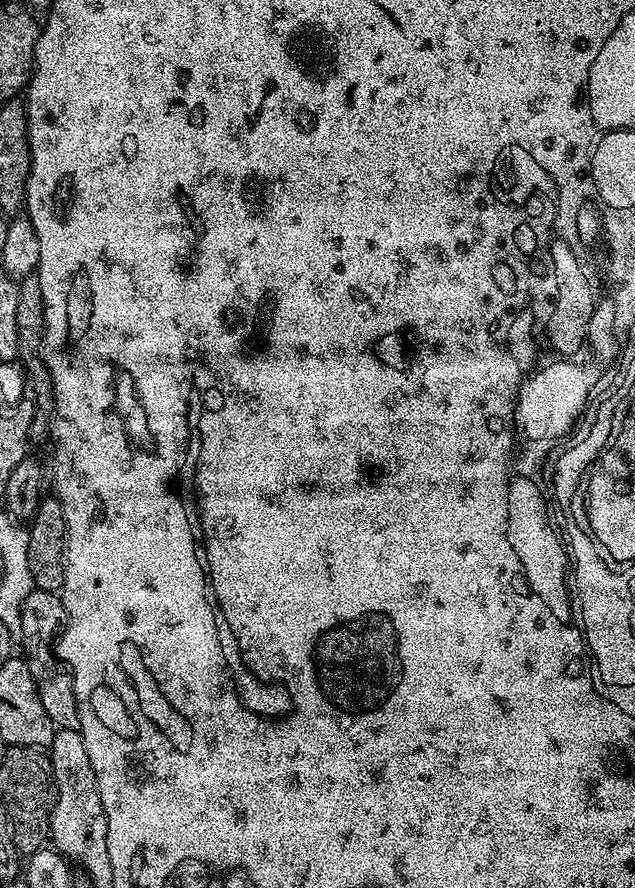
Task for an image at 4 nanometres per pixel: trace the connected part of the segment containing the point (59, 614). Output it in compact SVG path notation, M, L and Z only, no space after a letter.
M36 588L30 598L22 602L22 656L30 666L38 698L42 698L42 706L46 709L46 714L50 714L50 722L55 724L57 729L77 730L80 727L80 719L72 677L58 659L58 637L67 619L63 599L57 593Z

